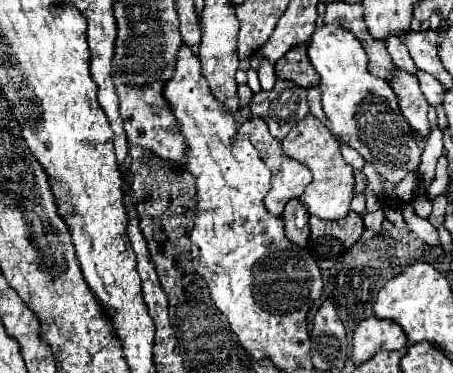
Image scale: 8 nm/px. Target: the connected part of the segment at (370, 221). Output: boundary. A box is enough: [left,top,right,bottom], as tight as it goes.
[363,208,385,232]

